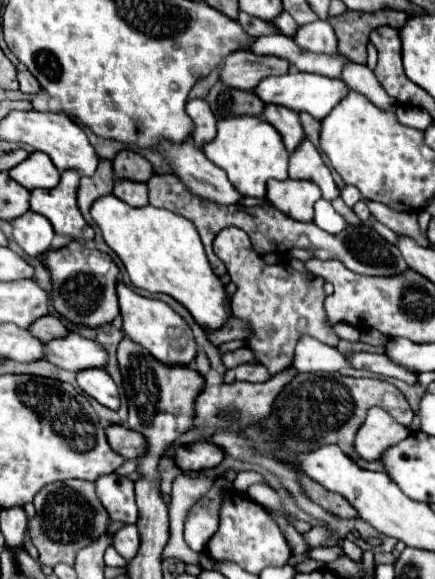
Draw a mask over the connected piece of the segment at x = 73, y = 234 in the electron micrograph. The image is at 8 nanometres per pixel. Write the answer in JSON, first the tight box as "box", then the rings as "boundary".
{"box":[30,170,94,242],"boundary":[[[64,170],[60,184],[56,188],[44,190],[38,188],[32,192],[30,210],[42,214],[54,226],[54,232],[60,236],[68,236],[72,240],[88,242],[94,240],[92,226],[82,218],[76,204],[80,174],[76,170]]]}

